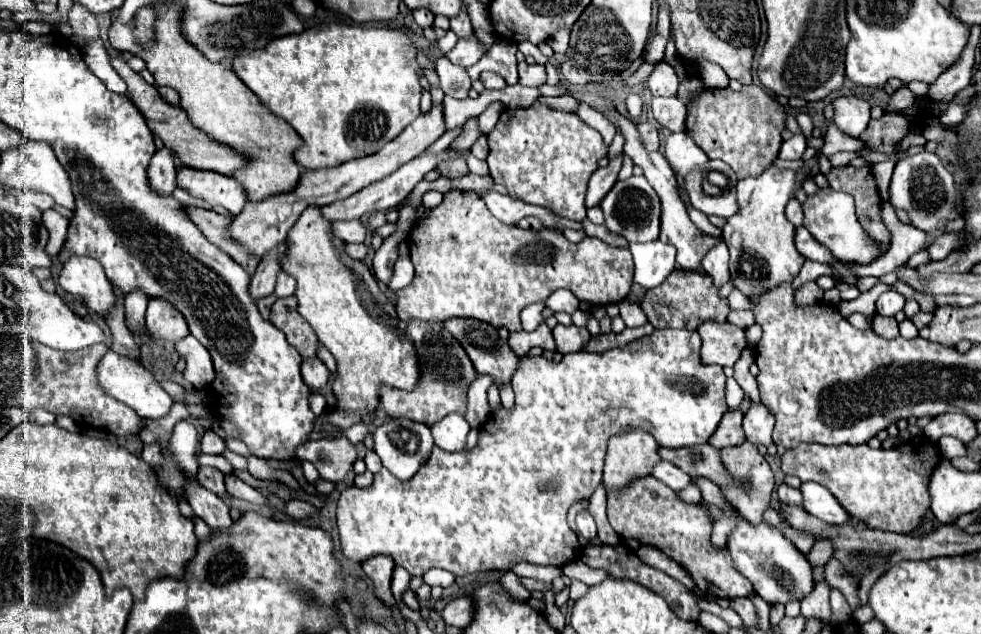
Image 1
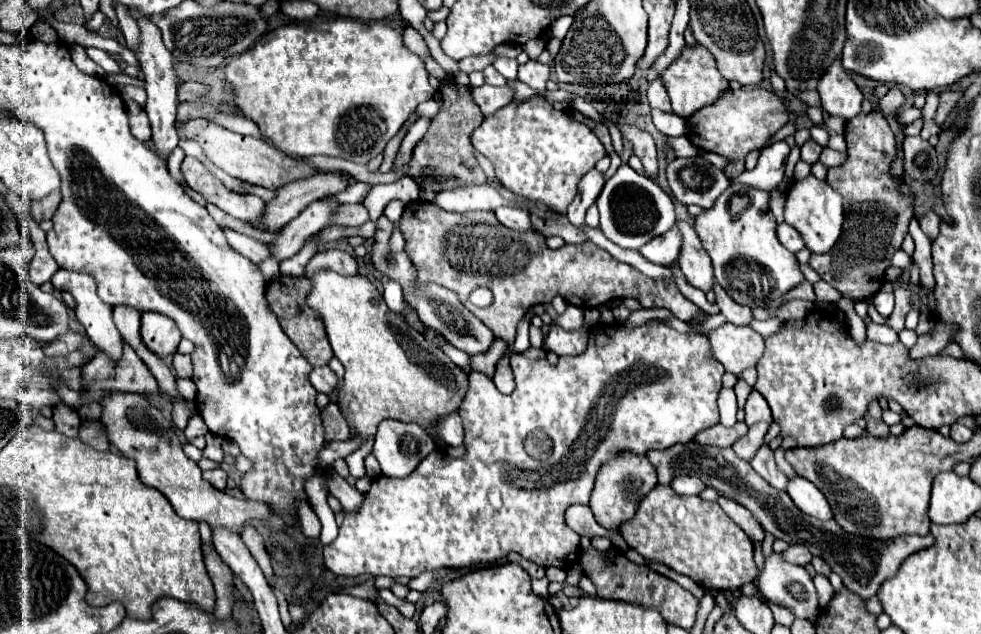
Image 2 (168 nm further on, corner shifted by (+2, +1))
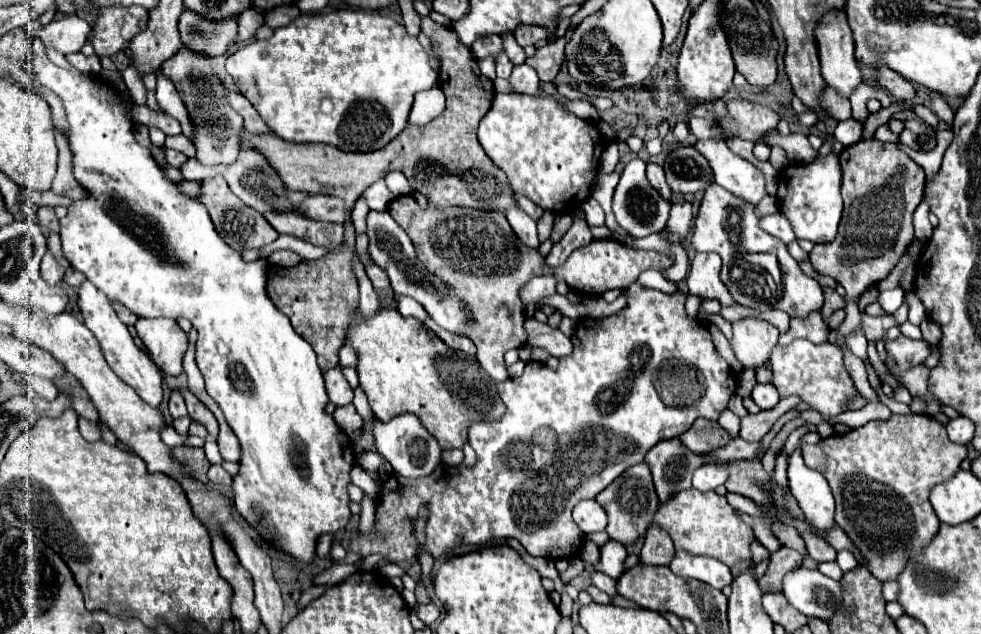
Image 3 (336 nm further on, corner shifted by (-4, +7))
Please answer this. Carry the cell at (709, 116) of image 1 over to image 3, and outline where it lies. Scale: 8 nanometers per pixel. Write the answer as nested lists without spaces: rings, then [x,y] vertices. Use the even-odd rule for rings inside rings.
[[[732,100],[728,102],[730,120],[722,120],[720,124],[730,130],[730,136],[738,136],[742,140],[760,140],[766,130],[776,128],[780,122],[780,114],[772,108],[752,104],[746,100]]]

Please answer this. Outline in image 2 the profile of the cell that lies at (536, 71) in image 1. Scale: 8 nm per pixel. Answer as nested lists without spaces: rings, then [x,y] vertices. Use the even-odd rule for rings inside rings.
[[[528,60],[518,70],[518,80],[536,90],[544,90],[548,78],[550,78],[550,66],[534,62],[534,60]]]

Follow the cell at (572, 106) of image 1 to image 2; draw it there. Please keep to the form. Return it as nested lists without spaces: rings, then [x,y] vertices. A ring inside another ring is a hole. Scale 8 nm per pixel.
[[[616,122],[616,128],[622,132],[622,136],[626,140],[632,142],[634,154],[642,160],[642,164],[646,168],[646,174],[656,176],[658,174],[658,160],[656,160],[656,144],[654,144],[654,138],[646,130],[640,130],[640,128],[630,126],[630,124],[618,124]]]

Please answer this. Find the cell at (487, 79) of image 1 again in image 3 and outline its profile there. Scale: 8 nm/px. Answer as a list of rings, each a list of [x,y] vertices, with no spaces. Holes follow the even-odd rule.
[[[500,52],[500,54],[496,56],[496,72],[498,72],[498,76],[500,76],[500,78],[508,78],[510,72],[512,72],[512,68],[514,68],[514,64],[512,64],[510,58],[506,56],[506,52]]]

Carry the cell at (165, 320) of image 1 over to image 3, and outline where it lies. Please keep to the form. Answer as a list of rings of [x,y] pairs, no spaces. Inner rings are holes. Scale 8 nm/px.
[[[138,318],[136,332],[146,346],[150,360],[166,376],[178,376],[182,372],[182,358],[188,348],[188,336],[176,324],[176,320]]]

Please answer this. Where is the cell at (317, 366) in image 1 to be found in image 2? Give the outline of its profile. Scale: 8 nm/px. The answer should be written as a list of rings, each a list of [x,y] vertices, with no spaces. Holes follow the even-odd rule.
[[[328,366],[314,368],[314,370],[310,372],[310,382],[312,382],[312,386],[314,386],[318,392],[324,392],[324,394],[334,392],[336,386],[338,386],[338,378],[336,378],[336,374],[334,374]]]

